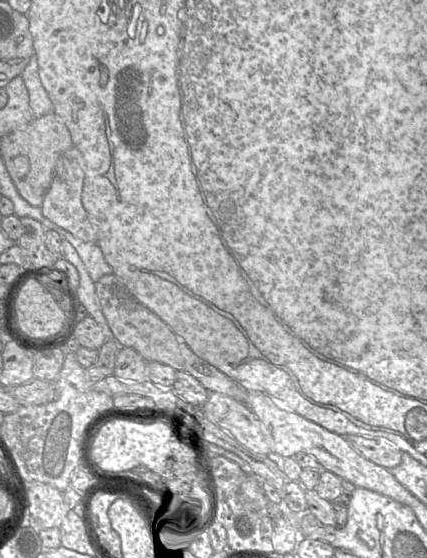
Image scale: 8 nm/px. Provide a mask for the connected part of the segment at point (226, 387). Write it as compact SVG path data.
M108 274L95 283L96 295L100 301L100 306L107 324L112 332L113 338L122 346L130 347L136 350L143 359L149 362L159 362L170 366L176 372L185 372L195 379L210 393L218 393L234 399L240 403L246 404L247 393L240 384L226 376L214 366L195 355L192 350L181 340L173 330L157 314L140 303L126 288L123 282L115 275Z

